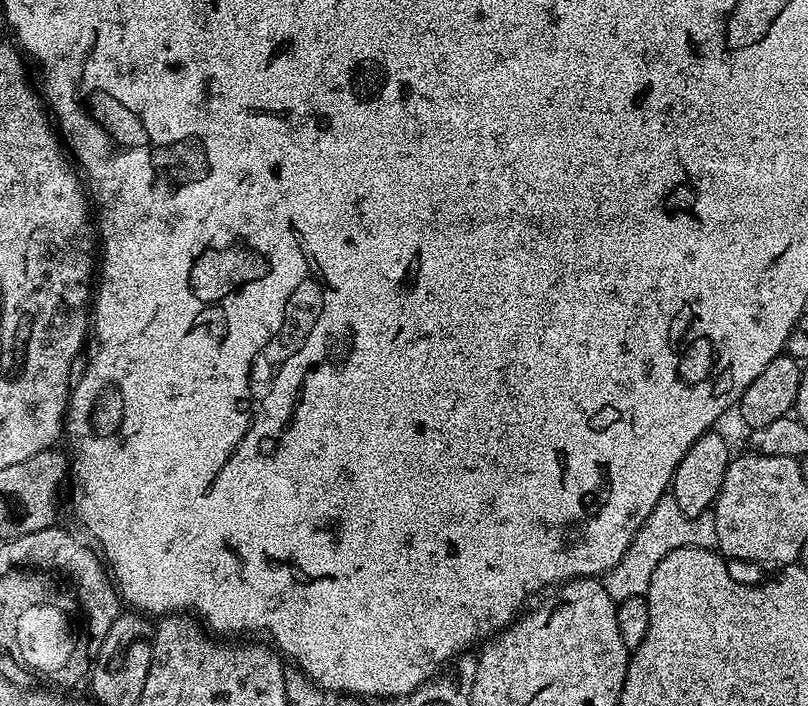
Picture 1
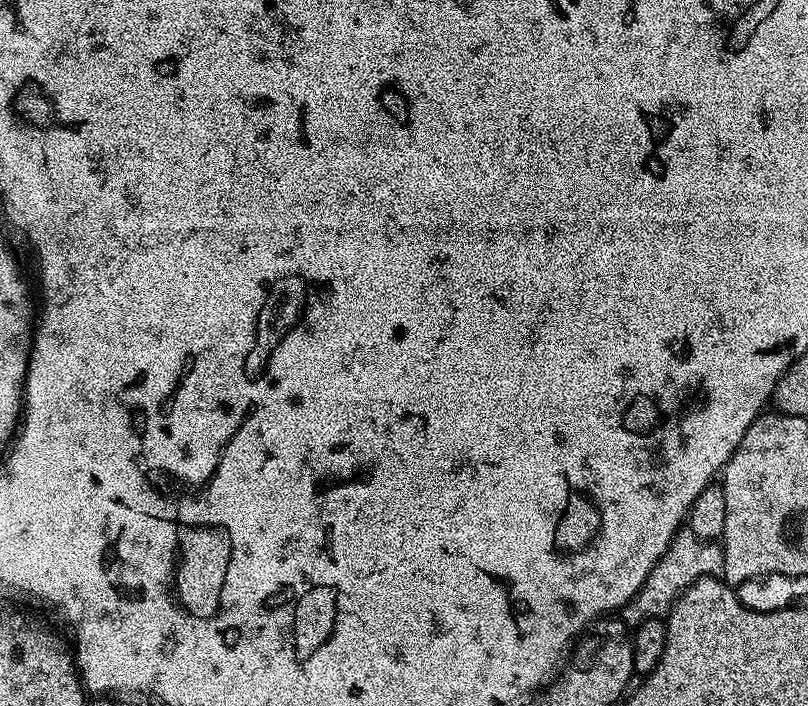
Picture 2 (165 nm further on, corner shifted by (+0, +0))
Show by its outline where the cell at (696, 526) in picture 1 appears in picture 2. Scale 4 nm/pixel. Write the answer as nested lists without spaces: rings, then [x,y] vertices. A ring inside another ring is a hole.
[[[687,530],[677,532],[670,542],[666,554],[662,554],[660,561],[650,570],[646,582],[626,602],[626,606],[620,609],[618,616],[628,625],[629,629],[636,629],[642,622],[659,620],[667,617],[668,611],[674,606],[674,602],[682,595],[686,589],[694,582],[698,582],[707,576],[717,578],[724,574],[724,549],[719,543],[699,540],[694,533]]]

